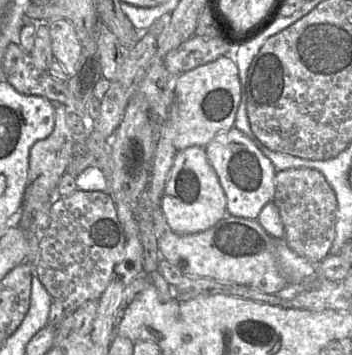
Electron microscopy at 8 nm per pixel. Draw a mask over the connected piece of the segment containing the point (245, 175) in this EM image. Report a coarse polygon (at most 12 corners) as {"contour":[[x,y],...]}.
{"contour":[[235,127],[205,152],[227,214],[257,220],[277,170]]}

